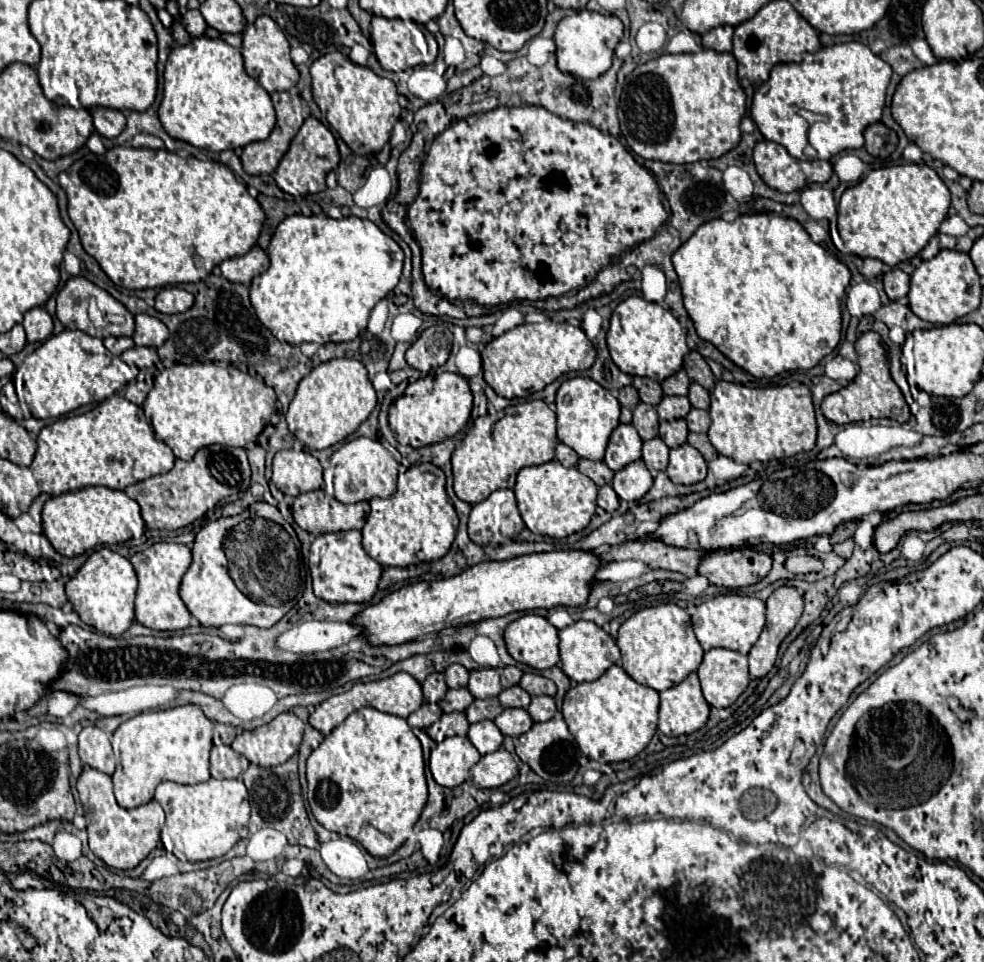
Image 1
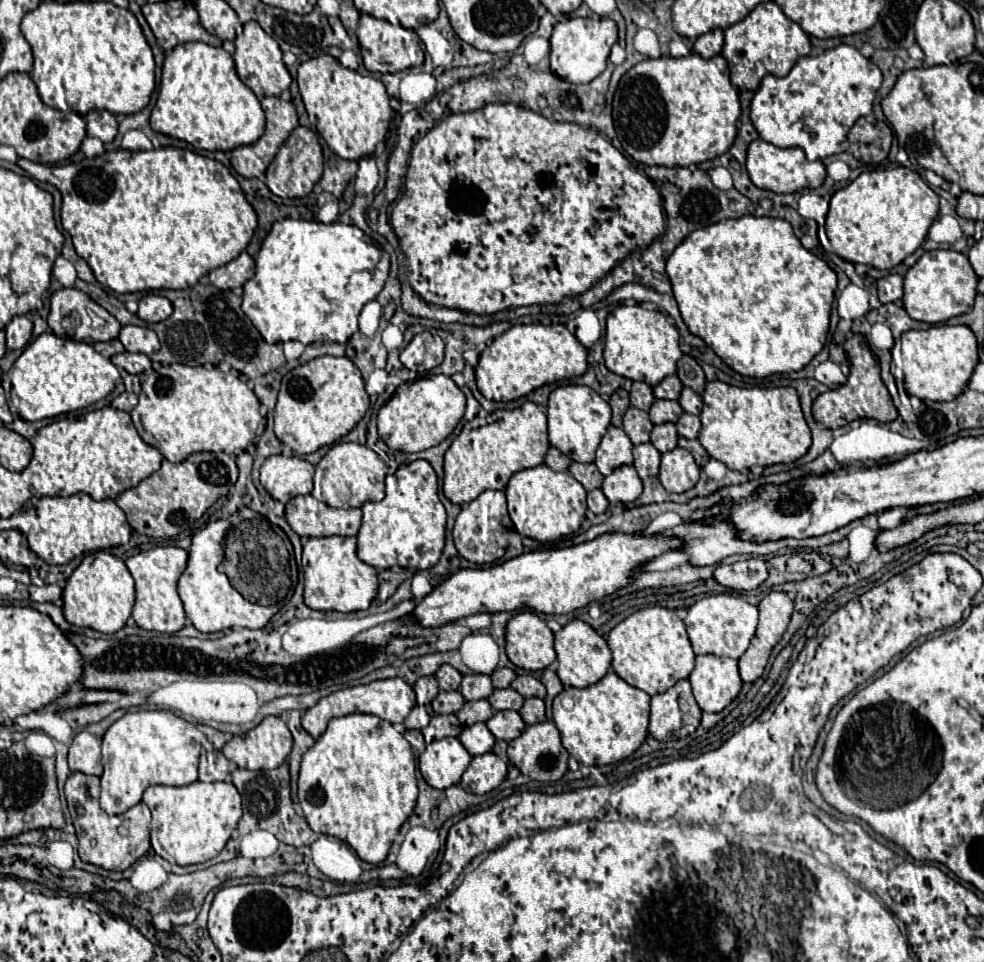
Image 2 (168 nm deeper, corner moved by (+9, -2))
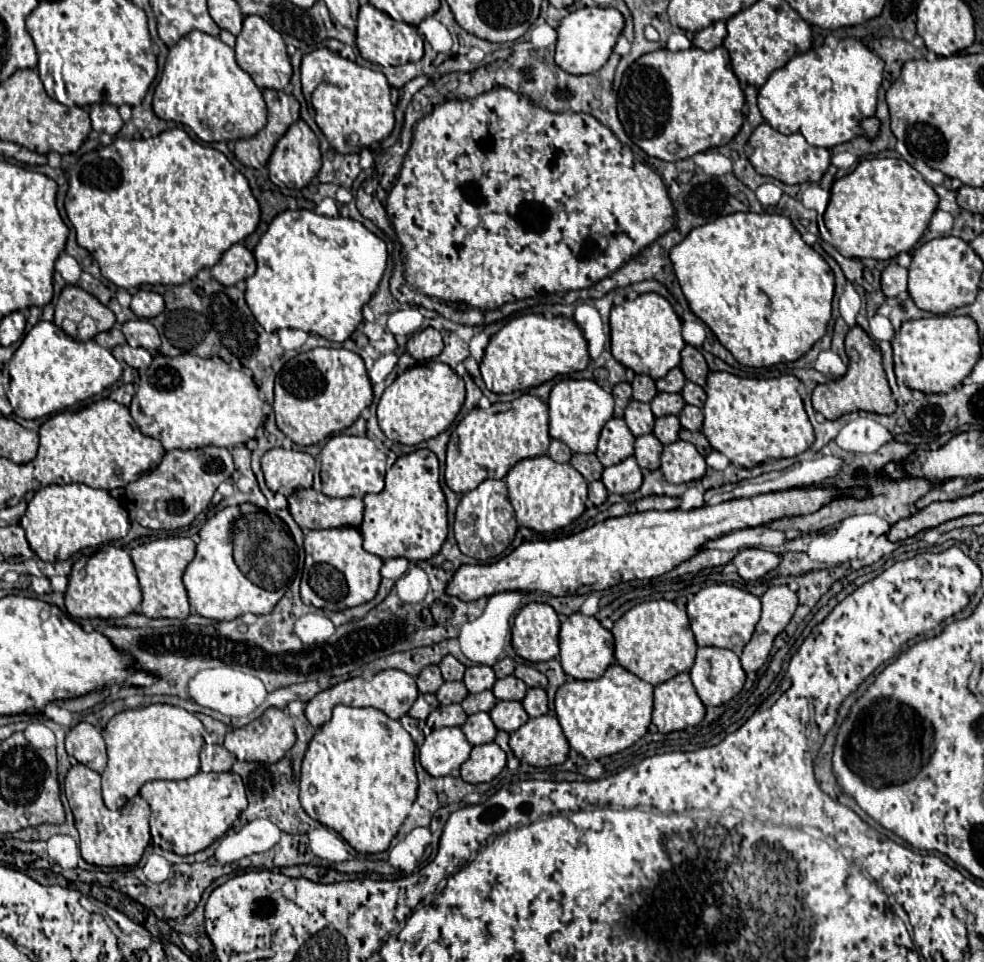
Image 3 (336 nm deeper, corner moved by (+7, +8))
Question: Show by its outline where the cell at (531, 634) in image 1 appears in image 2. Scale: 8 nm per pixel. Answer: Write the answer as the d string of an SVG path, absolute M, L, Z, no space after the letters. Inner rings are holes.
M517 613L505 627L505 651L509 661L521 669L545 669L555 661L553 633L537 613Z

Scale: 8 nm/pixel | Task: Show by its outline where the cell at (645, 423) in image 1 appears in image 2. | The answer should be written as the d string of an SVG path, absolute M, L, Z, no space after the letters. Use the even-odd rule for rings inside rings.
M635 407L627 409L627 413L623 417L623 431L627 433L627 437L631 439L633 445L647 443L651 429L653 429L653 423L651 423L647 411L641 411Z

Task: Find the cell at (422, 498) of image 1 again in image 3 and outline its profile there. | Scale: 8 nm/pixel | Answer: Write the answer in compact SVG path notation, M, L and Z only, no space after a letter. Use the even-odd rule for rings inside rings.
M419 449L401 455L385 475L385 489L377 495L365 495L365 515L359 527L363 549L387 557L405 557L425 561L437 555L447 537L447 503L439 483L439 463L435 453Z

